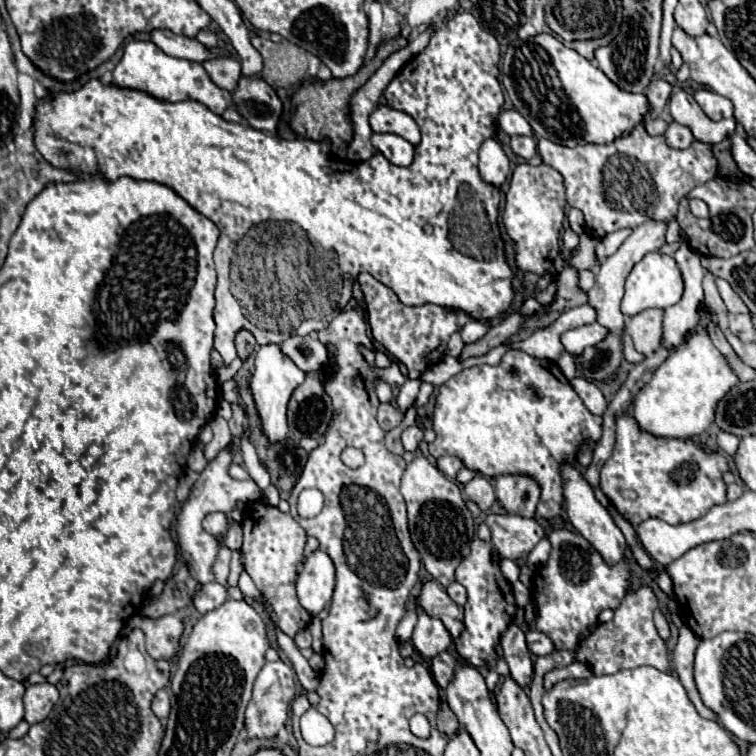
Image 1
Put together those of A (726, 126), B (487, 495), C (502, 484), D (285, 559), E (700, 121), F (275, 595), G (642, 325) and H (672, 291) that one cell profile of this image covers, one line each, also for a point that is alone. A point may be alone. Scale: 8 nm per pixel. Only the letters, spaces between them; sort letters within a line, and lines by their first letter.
A E
B
C
D F
G
H

